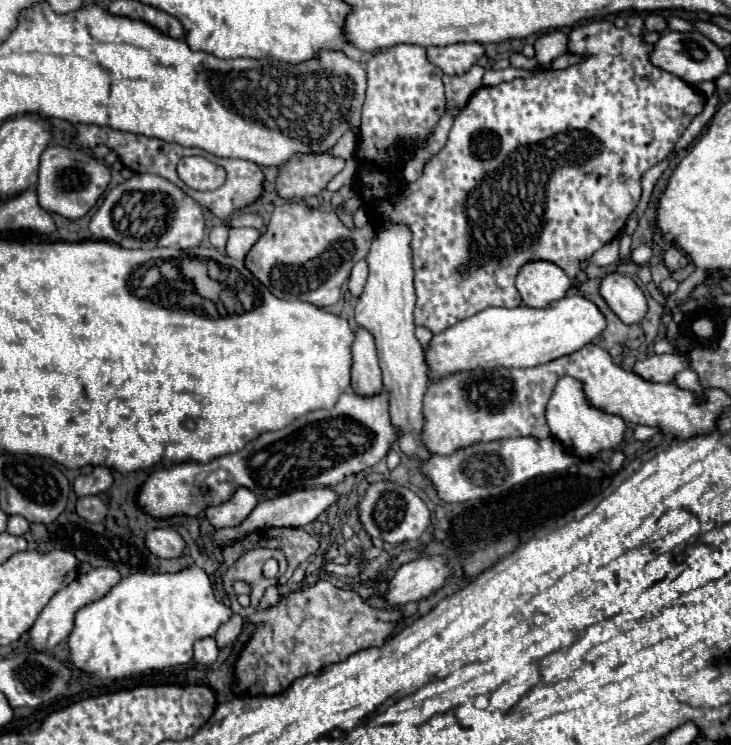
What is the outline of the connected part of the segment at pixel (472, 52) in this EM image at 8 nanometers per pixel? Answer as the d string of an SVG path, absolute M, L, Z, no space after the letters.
M450 44L450 46L432 46L426 50L428 62L436 64L444 74L464 74L484 56L484 46L472 44Z

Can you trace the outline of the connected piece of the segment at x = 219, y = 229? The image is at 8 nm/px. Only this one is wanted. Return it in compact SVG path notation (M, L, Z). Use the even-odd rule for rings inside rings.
M220 224L220 226L214 226L212 230L210 230L210 244L214 246L214 248L218 248L218 250L222 250L224 246L226 246L226 242L228 242L228 226L226 224Z

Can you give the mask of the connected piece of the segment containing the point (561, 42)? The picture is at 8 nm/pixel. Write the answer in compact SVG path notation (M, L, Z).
M552 30L552 32L542 34L534 42L538 64L550 64L554 58L562 56L566 52L566 42L568 42L568 38L562 30Z

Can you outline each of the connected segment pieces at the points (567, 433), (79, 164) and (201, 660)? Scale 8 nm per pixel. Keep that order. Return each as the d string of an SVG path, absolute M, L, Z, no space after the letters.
M562 376L556 382L546 406L546 422L550 426L552 436L560 440L568 448L568 452L584 460L592 458L602 448L618 450L620 444L624 442L624 430L626 430L624 420L616 414L608 414L594 408L584 396L584 384L580 384L580 380L572 376Z
M48 146L40 158L38 174L38 202L44 210L56 212L70 220L82 218L110 184L108 168L84 150L72 150L64 146Z
M212 636L200 638L194 644L194 660L198 664L212 664L212 662L216 662L218 652L220 652L218 650L218 644L216 644L216 640Z

